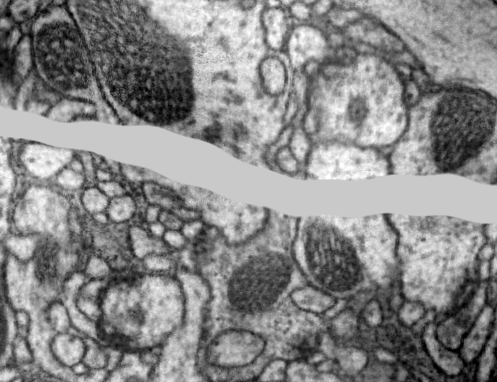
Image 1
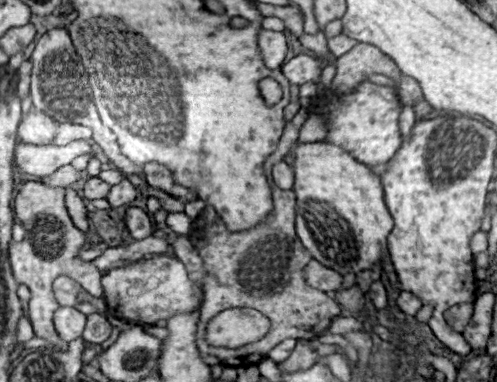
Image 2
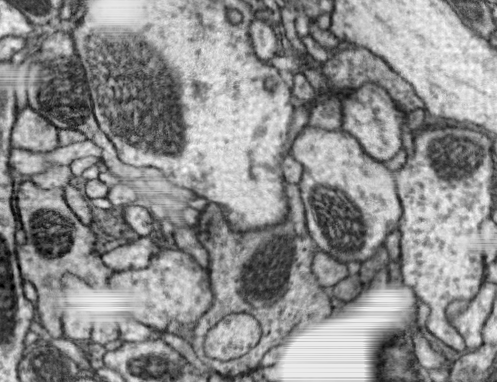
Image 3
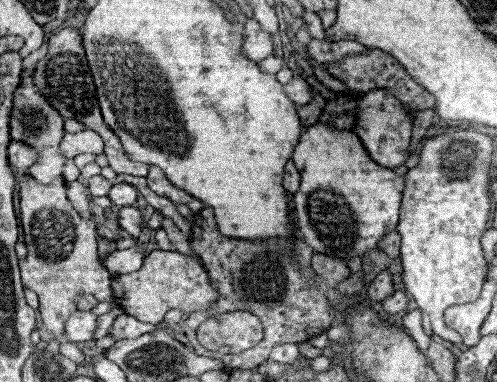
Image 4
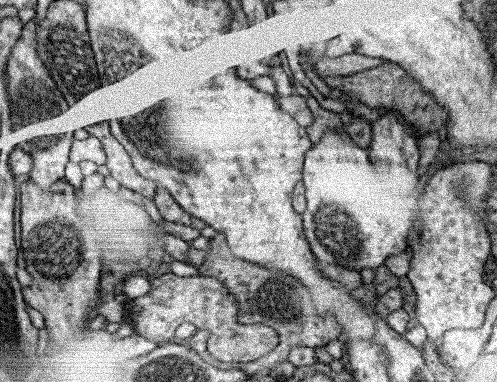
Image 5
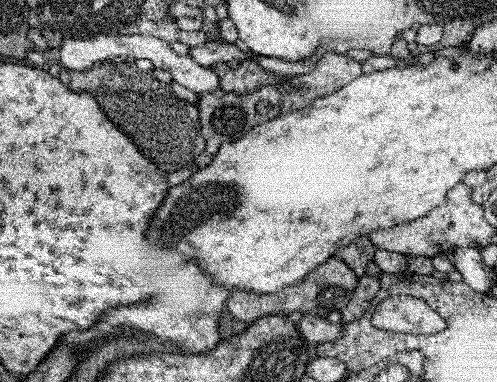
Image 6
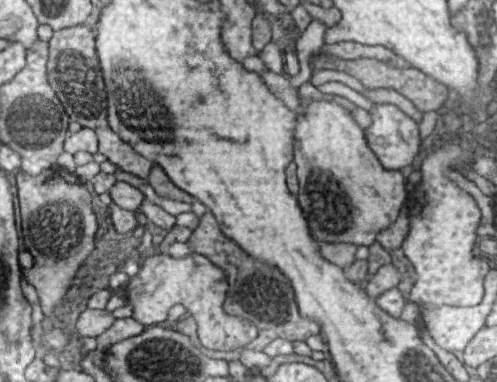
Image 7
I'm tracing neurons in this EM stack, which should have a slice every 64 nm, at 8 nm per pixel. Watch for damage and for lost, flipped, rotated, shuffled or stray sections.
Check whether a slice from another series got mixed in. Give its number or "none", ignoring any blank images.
6

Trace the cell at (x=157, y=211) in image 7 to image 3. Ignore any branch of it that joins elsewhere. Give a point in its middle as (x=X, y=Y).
(x=186, y=239)

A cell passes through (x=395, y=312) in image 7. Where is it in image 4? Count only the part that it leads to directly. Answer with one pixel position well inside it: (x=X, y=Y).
(x=397, y=302)

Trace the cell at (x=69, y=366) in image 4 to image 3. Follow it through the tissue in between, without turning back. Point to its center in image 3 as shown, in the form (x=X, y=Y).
(x=49, y=369)

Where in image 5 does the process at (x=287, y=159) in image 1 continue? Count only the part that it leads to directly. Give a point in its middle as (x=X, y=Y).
(x=299, y=203)

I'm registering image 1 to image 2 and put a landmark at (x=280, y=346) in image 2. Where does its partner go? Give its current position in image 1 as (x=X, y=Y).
(x=272, y=368)

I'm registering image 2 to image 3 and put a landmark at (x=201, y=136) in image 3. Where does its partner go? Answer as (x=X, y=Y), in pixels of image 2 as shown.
(x=203, y=132)

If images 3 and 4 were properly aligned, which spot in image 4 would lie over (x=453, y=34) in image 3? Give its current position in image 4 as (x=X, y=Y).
(x=461, y=23)

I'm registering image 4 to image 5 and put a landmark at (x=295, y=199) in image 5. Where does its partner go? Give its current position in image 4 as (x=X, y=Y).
(x=287, y=180)

